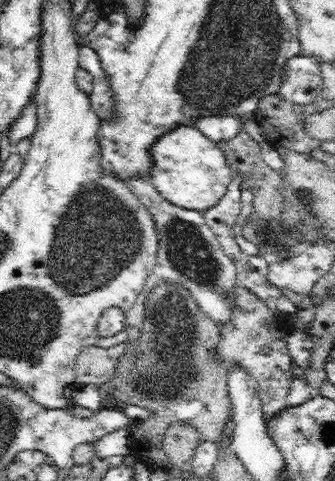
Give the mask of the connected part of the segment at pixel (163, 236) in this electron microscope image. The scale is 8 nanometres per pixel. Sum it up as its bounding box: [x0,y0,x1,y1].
[127,176,237,327]

